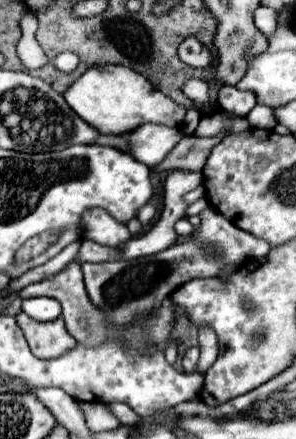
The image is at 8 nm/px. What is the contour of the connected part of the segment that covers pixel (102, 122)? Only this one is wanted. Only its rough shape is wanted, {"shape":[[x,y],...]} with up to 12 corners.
{"shape":[[95,66],[65,92],[99,134],[181,126],[185,108],[127,66]]}

